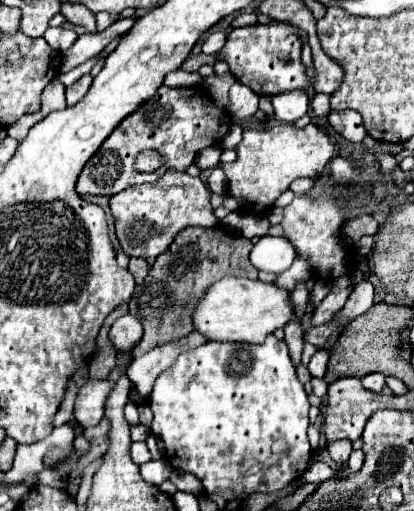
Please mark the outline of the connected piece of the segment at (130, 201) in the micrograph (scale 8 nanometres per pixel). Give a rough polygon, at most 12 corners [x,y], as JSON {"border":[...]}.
{"border":[[166,171],[112,195],[128,257],[218,223],[204,181]]}

